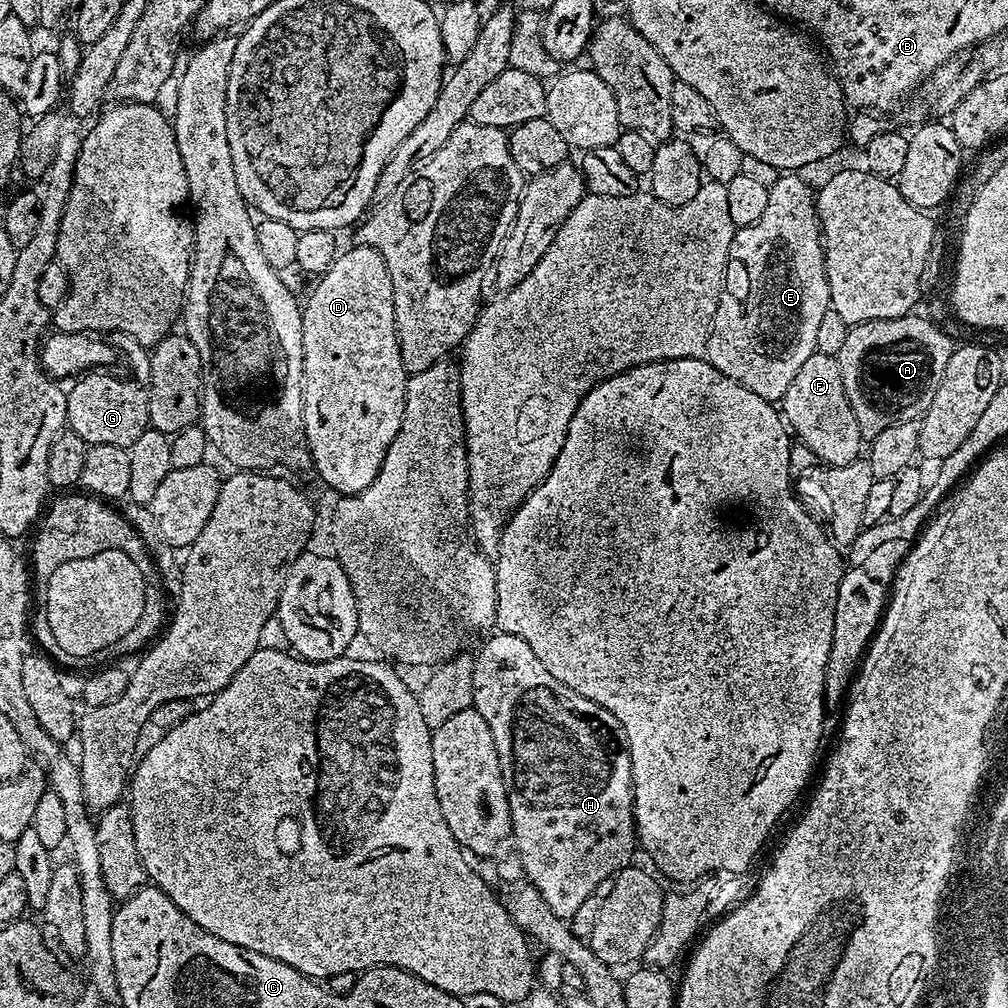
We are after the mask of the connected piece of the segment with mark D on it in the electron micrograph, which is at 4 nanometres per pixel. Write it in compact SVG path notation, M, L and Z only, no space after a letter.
M352 246L349 252L341 251L336 261L315 281L312 293L302 304L302 350L304 351L304 433L308 439L308 452L312 456L311 467L336 491L340 496L353 496L374 478L378 478L378 470L382 466L382 458L386 458L386 450L390 450L390 442L398 434L398 426L402 426L402 414L406 406L406 386L409 372L404 369L400 343L396 333L394 318L394 286L390 282L390 270L386 270L386 262L378 250L363 246Z

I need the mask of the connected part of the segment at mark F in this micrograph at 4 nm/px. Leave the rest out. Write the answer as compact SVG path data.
M815 351L806 358L794 382L790 382L790 390L786 390L782 415L791 435L799 443L810 446L821 465L846 466L846 462L861 459L862 437L858 418L854 418L854 410L850 410L850 402L842 386L842 370L835 356Z

